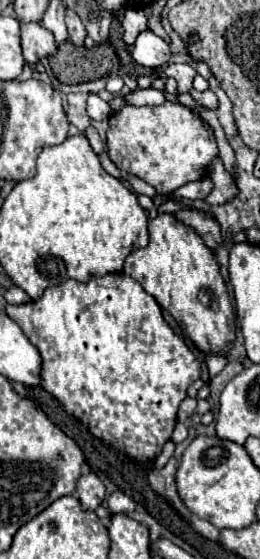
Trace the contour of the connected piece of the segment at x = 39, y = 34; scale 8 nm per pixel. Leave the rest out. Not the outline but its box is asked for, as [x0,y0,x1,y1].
[22,22,56,64]

